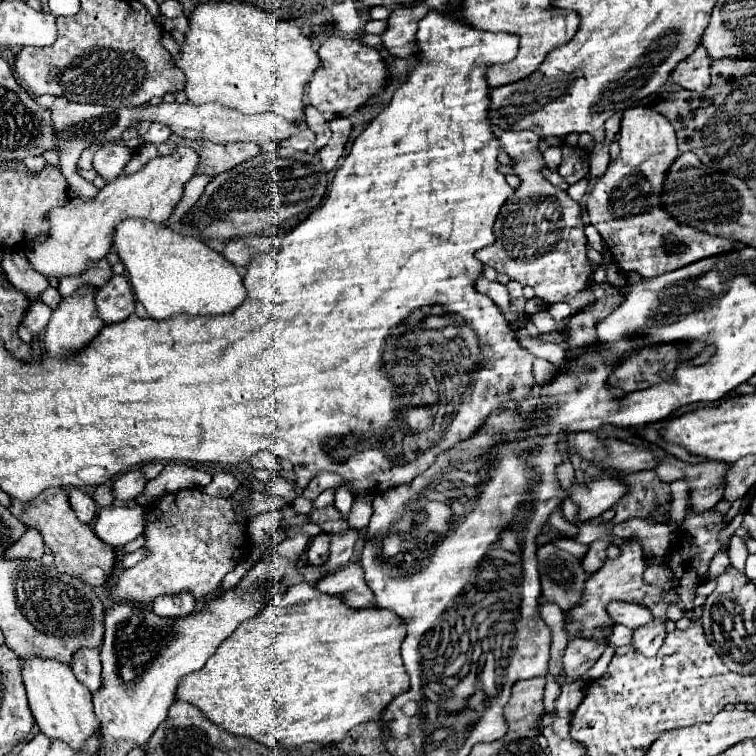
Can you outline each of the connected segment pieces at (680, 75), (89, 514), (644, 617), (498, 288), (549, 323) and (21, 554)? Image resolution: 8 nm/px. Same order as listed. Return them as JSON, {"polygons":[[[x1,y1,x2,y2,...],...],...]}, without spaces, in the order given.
{"polygons":[[[699,44,692,56,688,56,682,64,678,64,678,68,674,68,672,72,674,84,686,90,704,92,710,86,710,62,712,60,708,52]],[[72,488,68,492,68,496,70,496,70,504,72,504,72,510,76,512,78,520,88,524,96,516,96,502,92,500,92,496,82,490,76,490,76,488]],[[634,602,608,604,608,614,612,616,616,624,624,624,632,630,646,626,650,624,650,620,654,620,654,616,650,614,650,608,646,608,644,604,634,604]],[[482,278,482,280,478,280,478,290,486,292,500,310,508,310,510,308,510,294,508,294,508,290,506,290,504,284,500,284,500,282,488,282,486,278]],[[548,314,532,316,532,324,538,328,538,332,540,332,540,334,550,334,550,332,554,332,554,328,556,328,554,318,550,318]],[[28,528,28,532,4,554,6,560,40,560,44,554,44,544,42,544,42,536,34,530]]]}

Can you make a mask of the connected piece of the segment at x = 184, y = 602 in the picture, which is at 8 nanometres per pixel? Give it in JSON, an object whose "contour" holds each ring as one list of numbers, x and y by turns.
{"contour":[[160,596,154,600,152,606,154,614,164,618,186,618,194,610,194,598,192,596]]}

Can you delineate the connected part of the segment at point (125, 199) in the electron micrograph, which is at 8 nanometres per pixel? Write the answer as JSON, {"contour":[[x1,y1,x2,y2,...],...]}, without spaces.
{"contour":[[178,146,176,152,160,158,152,158,142,170,134,174,120,174,118,178,106,182,106,186,92,200,70,200,62,208,50,212,50,236,26,252,30,266,44,276,70,276,82,272,86,260,98,260,108,254,110,232,124,218,148,218,156,222,166,222,176,204,182,200,184,184,198,170,198,154,192,148]]}

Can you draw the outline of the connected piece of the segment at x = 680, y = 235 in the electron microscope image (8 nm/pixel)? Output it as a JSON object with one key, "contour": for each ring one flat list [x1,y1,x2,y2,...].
{"contour":[[638,104,624,110,620,122,620,156,608,166,606,174,598,178,586,198,590,224,600,232,606,246,612,250,618,268,624,272,640,272,644,278,656,278,736,246,734,242,714,238,696,228,676,224,660,210,662,180,678,152,674,126,654,106]]}

